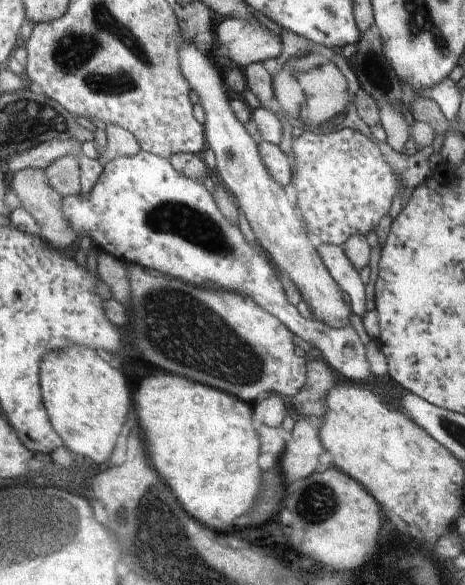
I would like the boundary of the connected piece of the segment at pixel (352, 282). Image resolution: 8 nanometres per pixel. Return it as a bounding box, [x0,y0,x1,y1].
[317,244,367,316]

